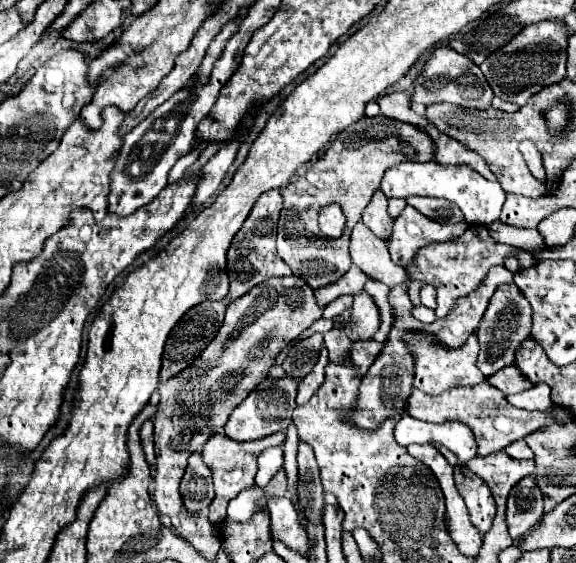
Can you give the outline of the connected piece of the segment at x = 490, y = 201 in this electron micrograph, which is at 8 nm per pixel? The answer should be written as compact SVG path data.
M401 162L397 166L391 166L381 182L379 188L387 198L409 198L409 196L437 196L447 198L455 202L461 212L465 214L465 220L475 226L489 226L489 222L495 222L501 214L501 208L505 204L507 192L499 186L499 182L489 182L475 170L467 166L437 166L435 162L425 164L409 164Z

